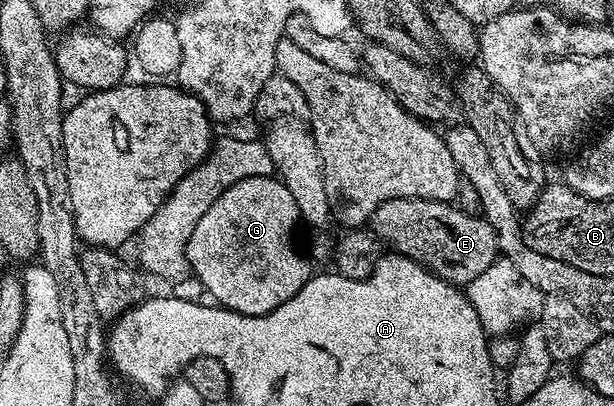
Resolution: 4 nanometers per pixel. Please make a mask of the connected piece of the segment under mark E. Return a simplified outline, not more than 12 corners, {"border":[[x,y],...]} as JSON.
{"border":[[386,200],[370,230],[457,288],[498,257],[452,202]]}

